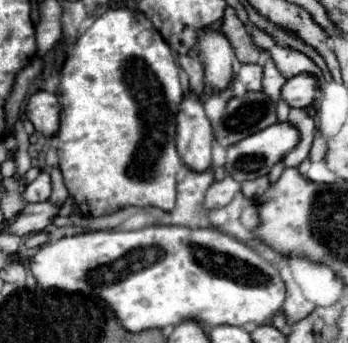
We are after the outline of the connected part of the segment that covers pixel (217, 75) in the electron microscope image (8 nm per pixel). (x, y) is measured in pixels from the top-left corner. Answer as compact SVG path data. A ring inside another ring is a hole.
M201 29L195 49L205 67L205 79L215 89L225 89L233 77L233 49L221 31Z

